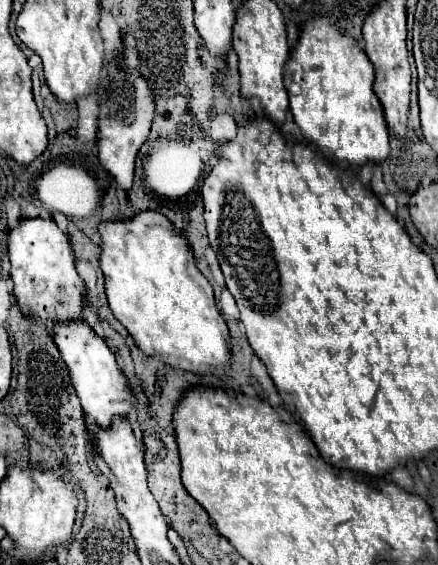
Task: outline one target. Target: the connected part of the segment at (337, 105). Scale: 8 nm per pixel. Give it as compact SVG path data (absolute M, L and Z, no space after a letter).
M310 17L300 33L296 47L290 51L290 57L284 65L284 85L290 99L290 109L294 121L298 123L302 137L322 153L332 153L338 161L346 161L352 167L362 167L366 163L380 165L388 155L388 125L384 119L382 105L372 91L374 69L358 41L350 35L344 35L336 25L322 17Z

